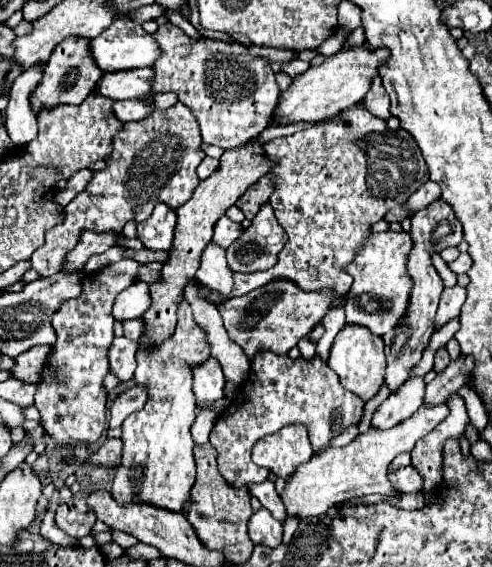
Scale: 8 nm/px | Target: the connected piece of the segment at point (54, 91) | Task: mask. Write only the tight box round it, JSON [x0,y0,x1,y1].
[30,37,104,113]

